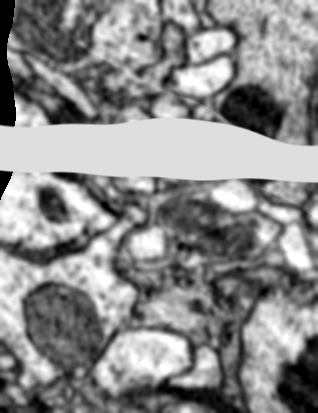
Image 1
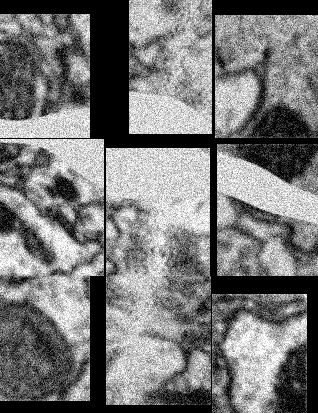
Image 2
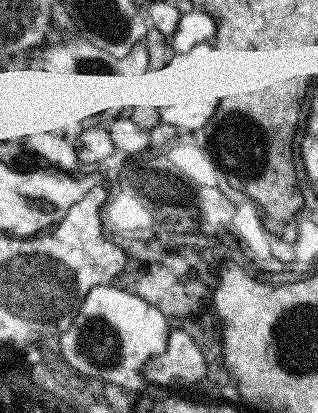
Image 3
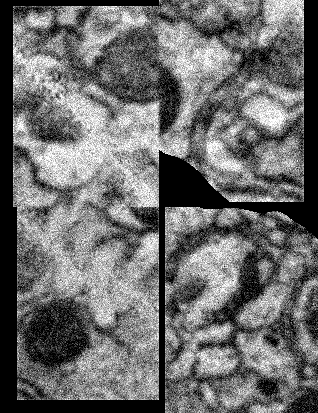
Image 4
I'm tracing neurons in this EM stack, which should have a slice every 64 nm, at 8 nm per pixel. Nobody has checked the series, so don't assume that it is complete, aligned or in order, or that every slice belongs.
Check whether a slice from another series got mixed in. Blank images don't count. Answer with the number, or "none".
none

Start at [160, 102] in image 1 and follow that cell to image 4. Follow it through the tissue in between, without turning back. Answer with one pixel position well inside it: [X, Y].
[60, 217]

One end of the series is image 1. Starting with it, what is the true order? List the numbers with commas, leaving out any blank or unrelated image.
1, 2, 3, 4

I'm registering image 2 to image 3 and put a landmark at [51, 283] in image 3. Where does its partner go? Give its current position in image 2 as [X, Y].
[38, 351]

